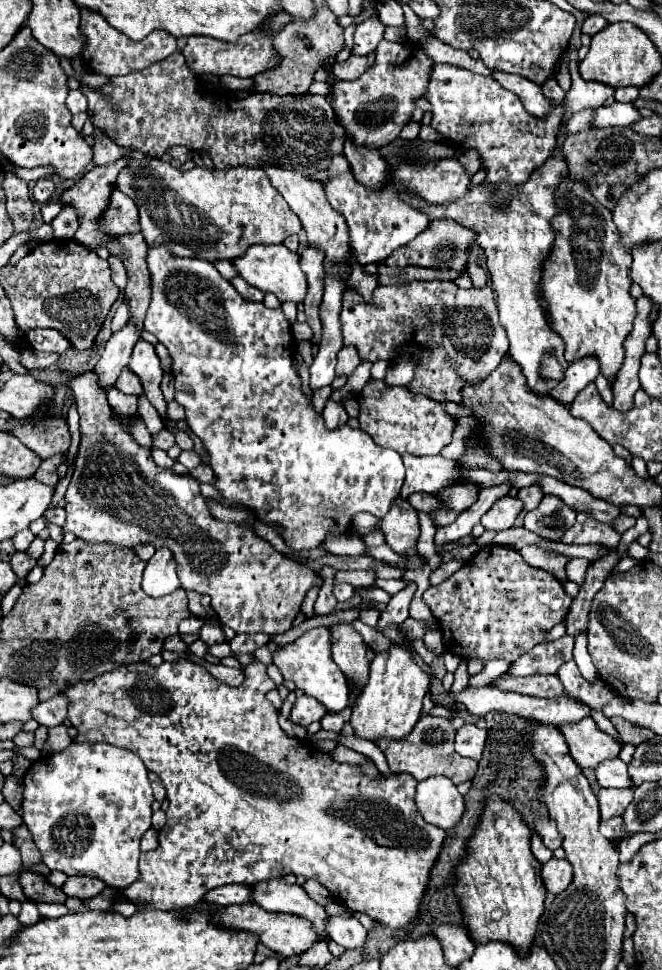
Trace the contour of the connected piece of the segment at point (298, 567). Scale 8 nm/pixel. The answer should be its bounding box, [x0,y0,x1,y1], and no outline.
[64,371,324,635]

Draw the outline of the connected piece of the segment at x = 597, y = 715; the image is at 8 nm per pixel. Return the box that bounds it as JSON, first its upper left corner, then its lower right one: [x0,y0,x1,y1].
[592,709,620,741]

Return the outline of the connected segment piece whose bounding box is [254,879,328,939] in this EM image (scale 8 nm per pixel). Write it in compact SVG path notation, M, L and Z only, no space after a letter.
M282 879L262 881L254 885L254 903L258 903L266 911L274 913L290 913L302 915L314 923L314 931L328 939L326 935L326 909L312 901L308 893L300 885L288 885Z

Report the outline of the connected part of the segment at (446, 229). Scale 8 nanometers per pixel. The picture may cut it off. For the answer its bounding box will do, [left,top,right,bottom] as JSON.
[384,219,474,269]

